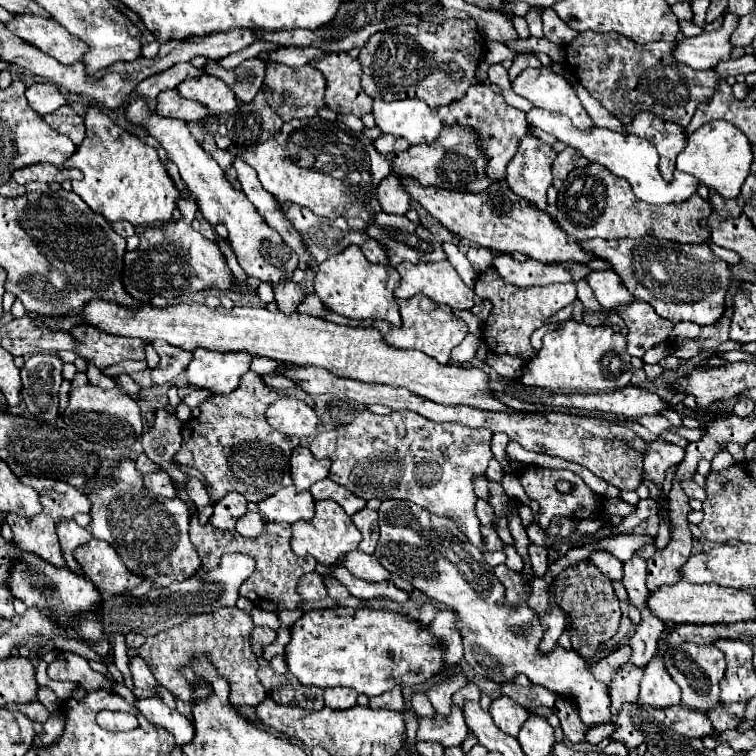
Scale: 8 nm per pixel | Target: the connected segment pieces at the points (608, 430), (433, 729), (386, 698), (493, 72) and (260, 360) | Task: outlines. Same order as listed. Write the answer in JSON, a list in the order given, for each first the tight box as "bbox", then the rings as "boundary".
[{"bbox":[284,367,648,491],"boundary":[[[290,367],[284,371],[284,377],[292,379],[300,391],[306,395],[346,395],[348,399],[364,405],[372,403],[382,403],[392,407],[394,411],[398,409],[410,409],[434,423],[460,423],[466,427],[486,427],[492,429],[492,433],[508,433],[508,437],[516,443],[520,443],[528,451],[538,451],[546,455],[558,455],[566,461],[574,461],[584,465],[588,471],[592,471],[596,477],[612,483],[618,489],[634,491],[642,477],[642,461],[648,443],[640,439],[634,431],[630,431],[624,425],[612,425],[602,419],[594,417],[584,417],[584,415],[570,415],[570,413],[556,413],[556,411],[542,411],[542,413],[500,413],[500,411],[480,411],[474,407],[446,407],[432,403],[408,389],[402,387],[390,387],[390,385],[380,385],[380,383],[364,383],[364,381],[352,381],[344,377],[336,377],[334,373],[328,373],[326,369],[316,369],[316,367]]]},{"bbox":[416,703,468,747],"boundary":[[[452,703],[450,717],[436,713],[434,719],[428,719],[428,717],[420,719],[416,741],[438,741],[444,747],[452,747],[452,745],[460,745],[467,733],[468,728],[460,707]]]},{"bbox":[370,687,404,711],"boundary":[[[394,687],[388,693],[382,693],[378,697],[370,697],[370,707],[384,707],[384,709],[392,709],[392,711],[400,711],[404,707],[404,699],[402,699],[402,689]]]},{"bbox":[488,63,510,89],"boundary":[[[500,63],[490,65],[490,69],[488,69],[488,79],[490,79],[494,85],[498,85],[500,89],[510,89],[508,73],[506,73],[506,69],[504,69]]]},{"bbox":[250,357,278,375],"boundary":[[[252,357],[252,361],[250,361],[250,369],[258,375],[272,373],[276,369],[276,365],[278,365],[276,361],[268,361],[266,357]]]}]

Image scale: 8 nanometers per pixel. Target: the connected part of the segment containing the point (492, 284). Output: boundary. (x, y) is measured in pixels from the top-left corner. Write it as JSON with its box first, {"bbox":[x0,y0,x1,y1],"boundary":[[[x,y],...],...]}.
{"bbox":[474,267,576,359],"boundary":[[[488,267],[480,277],[476,279],[474,287],[476,295],[484,295],[492,301],[492,315],[484,323],[484,341],[492,353],[508,353],[518,355],[522,359],[530,359],[534,355],[534,349],[530,345],[530,335],[544,325],[548,317],[552,317],[556,311],[564,309],[576,299],[576,285],[574,283],[552,283],[544,287],[516,287],[506,283],[494,267]]]}

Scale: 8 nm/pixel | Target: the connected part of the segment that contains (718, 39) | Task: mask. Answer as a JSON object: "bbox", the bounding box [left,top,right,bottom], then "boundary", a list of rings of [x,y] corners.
{"bbox":[676,13,738,69],"boundary":[[[728,13],[720,29],[688,37],[678,43],[676,59],[692,69],[714,69],[720,61],[728,61],[732,55],[730,35],[738,25],[738,17]]]}

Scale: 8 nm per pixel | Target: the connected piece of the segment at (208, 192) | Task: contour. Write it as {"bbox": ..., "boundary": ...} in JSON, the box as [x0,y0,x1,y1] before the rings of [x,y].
{"bbox":[124,97,306,315],"boundary":[[[142,97],[132,99],[126,105],[124,117],[130,123],[134,123],[136,127],[142,127],[150,137],[154,137],[164,147],[168,159],[172,159],[178,165],[182,181],[192,189],[192,193],[196,193],[196,201],[198,201],[200,213],[212,225],[216,225],[216,223],[226,225],[226,229],[230,233],[228,235],[230,245],[232,245],[232,249],[234,249],[234,253],[238,257],[238,263],[244,269],[244,273],[248,277],[256,277],[262,283],[272,285],[274,301],[278,305],[278,311],[282,311],[284,315],[294,313],[296,307],[306,297],[306,293],[300,289],[300,285],[292,281],[292,273],[298,267],[298,255],[292,253],[292,249],[288,249],[288,245],[284,243],[280,233],[276,229],[272,229],[264,221],[264,217],[248,201],[248,197],[242,191],[236,191],[232,187],[232,183],[226,179],[226,175],[220,169],[220,165],[192,137],[192,133],[188,131],[188,125],[184,121],[180,121],[180,119],[166,119],[166,117],[160,117],[158,113],[150,111],[146,99],[142,99]]]}

